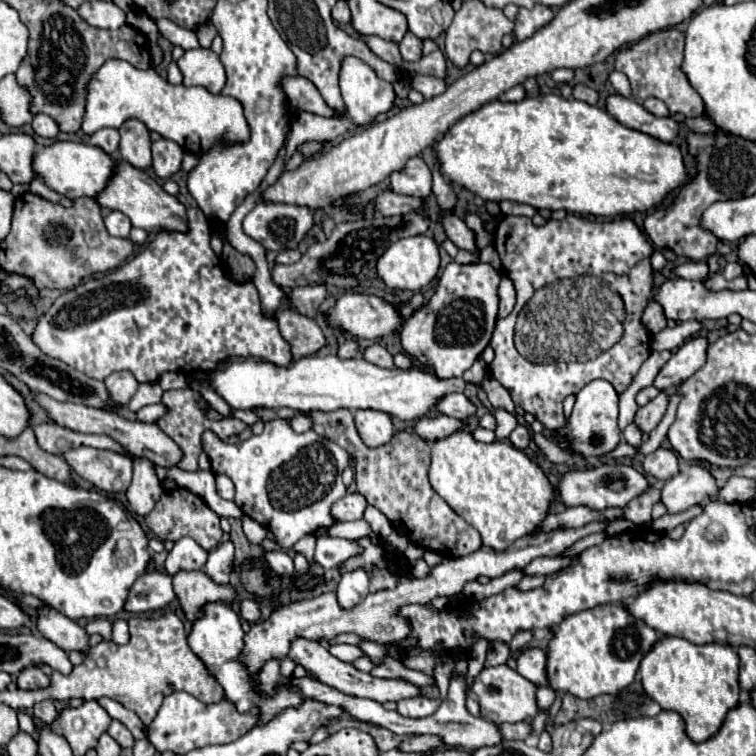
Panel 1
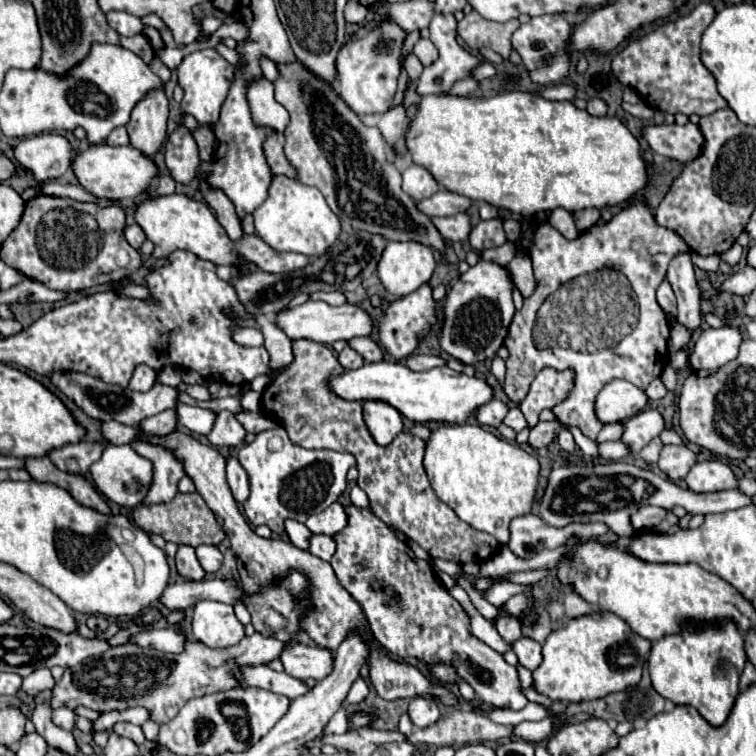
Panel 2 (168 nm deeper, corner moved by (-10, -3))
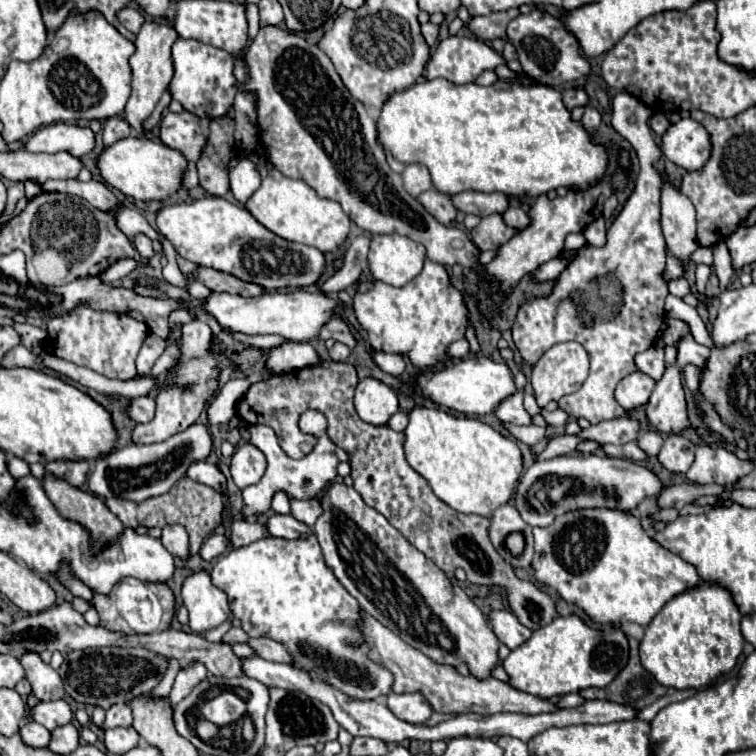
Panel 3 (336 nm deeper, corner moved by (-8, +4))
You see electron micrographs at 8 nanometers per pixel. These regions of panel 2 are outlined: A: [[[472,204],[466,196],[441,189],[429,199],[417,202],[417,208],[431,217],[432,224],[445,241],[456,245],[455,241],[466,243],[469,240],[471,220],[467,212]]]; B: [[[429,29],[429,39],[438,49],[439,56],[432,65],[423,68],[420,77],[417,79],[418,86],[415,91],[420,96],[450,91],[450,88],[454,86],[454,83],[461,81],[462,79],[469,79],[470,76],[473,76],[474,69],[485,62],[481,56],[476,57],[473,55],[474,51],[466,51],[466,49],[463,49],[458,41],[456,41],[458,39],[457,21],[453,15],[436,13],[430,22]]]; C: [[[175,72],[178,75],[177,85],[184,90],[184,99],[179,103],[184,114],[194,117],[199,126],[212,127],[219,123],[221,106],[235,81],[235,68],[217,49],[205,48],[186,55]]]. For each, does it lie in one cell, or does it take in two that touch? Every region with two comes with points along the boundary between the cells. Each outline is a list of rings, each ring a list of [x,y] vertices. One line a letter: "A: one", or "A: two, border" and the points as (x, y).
A: two, border (466, 213), (457, 212), (451, 215), (438, 215), (431, 218)
B: one
C: one

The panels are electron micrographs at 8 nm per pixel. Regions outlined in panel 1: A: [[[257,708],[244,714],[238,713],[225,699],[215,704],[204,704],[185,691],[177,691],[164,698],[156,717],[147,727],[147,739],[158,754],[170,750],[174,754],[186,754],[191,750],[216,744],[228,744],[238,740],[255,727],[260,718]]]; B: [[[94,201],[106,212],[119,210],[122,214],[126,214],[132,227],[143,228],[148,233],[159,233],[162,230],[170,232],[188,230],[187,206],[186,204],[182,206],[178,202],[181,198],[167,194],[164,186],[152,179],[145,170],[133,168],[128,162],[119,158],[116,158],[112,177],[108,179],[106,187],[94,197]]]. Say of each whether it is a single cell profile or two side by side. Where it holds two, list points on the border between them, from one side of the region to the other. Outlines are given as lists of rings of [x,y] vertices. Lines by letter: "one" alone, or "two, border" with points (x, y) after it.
A: one
B: one

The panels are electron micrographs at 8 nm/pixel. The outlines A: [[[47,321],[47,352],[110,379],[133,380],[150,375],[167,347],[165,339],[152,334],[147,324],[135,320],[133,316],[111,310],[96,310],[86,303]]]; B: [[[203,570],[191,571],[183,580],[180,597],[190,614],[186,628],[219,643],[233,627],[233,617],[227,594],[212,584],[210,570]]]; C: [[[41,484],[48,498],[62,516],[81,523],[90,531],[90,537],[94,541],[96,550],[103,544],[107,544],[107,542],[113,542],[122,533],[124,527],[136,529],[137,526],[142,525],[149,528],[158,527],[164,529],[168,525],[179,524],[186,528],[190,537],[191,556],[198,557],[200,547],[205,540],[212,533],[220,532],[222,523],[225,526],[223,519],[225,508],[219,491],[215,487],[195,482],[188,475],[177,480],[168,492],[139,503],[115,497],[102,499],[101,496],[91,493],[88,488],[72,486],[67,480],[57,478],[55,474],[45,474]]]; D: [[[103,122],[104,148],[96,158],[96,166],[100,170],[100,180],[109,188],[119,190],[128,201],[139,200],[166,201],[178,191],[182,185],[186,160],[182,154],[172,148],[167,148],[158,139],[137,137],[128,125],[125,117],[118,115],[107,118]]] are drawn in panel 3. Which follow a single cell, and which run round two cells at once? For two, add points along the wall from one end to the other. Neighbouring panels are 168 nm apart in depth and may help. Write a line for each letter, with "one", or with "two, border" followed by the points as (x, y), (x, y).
A: two, border (151, 333), (144, 340), (134, 360), (137, 376)
B: two, border (231, 616), (220, 625), (208, 629), (202, 634)
C: two, border (105, 499), (104, 502), (124, 526)
D: two, border (132, 135), (122, 137), (105, 146)

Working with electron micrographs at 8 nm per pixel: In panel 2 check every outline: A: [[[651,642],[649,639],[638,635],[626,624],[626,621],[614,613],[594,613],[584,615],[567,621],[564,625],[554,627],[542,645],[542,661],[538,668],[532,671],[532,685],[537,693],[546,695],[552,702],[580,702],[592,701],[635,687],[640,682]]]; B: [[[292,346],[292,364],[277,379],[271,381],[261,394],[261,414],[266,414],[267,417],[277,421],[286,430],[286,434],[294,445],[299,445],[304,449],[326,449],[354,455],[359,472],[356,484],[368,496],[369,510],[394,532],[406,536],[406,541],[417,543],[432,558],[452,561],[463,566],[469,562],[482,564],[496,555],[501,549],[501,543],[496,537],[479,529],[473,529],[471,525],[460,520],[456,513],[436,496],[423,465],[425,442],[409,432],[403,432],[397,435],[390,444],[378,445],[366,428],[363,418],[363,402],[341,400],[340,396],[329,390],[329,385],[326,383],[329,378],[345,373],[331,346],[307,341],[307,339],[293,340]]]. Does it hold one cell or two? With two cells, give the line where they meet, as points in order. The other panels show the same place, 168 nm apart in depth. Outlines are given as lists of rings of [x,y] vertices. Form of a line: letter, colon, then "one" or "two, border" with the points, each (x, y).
A: one
B: one

